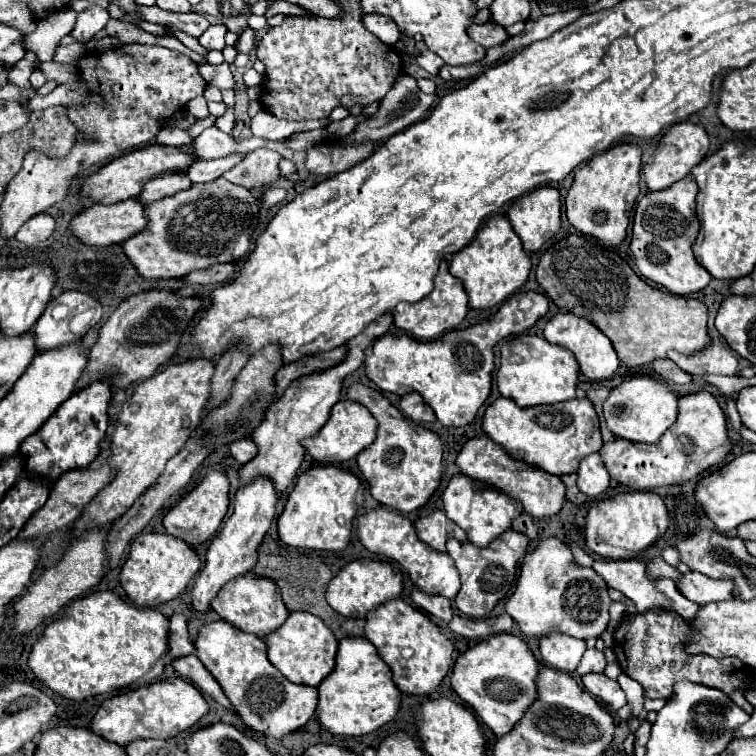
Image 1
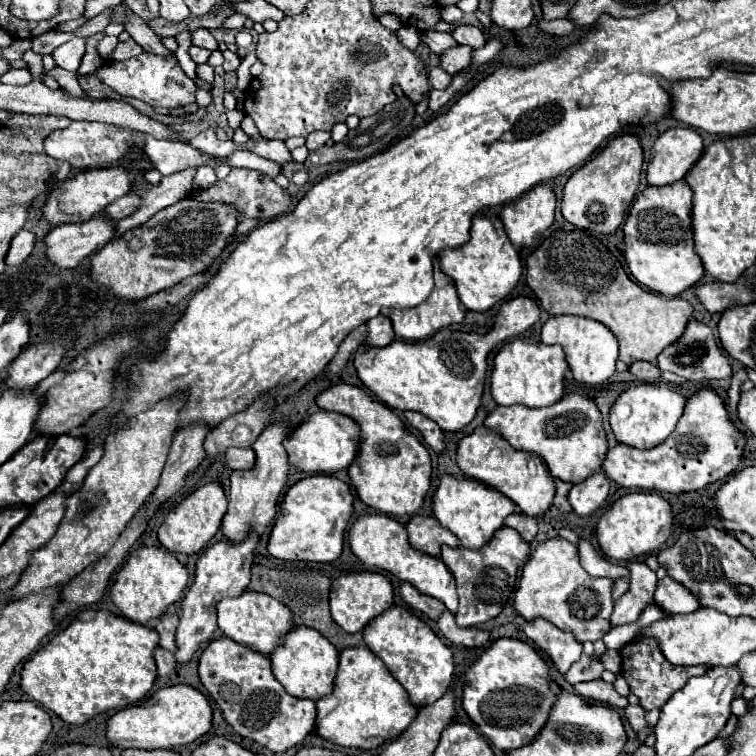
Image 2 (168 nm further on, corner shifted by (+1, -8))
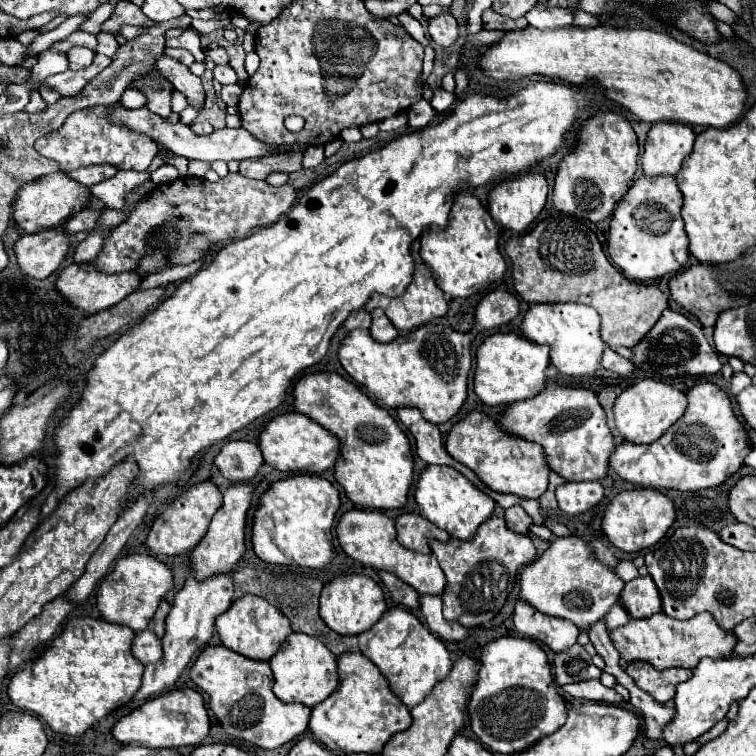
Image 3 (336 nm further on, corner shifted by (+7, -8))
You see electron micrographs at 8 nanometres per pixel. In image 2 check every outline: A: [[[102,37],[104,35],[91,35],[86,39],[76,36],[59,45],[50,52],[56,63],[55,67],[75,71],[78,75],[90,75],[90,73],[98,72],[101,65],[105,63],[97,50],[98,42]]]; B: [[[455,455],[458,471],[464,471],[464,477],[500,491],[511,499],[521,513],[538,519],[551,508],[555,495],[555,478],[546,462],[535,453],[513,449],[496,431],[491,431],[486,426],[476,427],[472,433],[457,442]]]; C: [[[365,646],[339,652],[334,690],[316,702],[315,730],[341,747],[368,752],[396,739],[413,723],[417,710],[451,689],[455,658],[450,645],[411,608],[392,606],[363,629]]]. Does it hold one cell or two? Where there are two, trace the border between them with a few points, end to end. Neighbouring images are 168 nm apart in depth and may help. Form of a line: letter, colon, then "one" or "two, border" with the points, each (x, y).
A: two, border (85, 39), (84, 51), (77, 71)
B: one
C: two, border (364, 646), (379, 658), (387, 670), (400, 683), (409, 700), (418, 708)

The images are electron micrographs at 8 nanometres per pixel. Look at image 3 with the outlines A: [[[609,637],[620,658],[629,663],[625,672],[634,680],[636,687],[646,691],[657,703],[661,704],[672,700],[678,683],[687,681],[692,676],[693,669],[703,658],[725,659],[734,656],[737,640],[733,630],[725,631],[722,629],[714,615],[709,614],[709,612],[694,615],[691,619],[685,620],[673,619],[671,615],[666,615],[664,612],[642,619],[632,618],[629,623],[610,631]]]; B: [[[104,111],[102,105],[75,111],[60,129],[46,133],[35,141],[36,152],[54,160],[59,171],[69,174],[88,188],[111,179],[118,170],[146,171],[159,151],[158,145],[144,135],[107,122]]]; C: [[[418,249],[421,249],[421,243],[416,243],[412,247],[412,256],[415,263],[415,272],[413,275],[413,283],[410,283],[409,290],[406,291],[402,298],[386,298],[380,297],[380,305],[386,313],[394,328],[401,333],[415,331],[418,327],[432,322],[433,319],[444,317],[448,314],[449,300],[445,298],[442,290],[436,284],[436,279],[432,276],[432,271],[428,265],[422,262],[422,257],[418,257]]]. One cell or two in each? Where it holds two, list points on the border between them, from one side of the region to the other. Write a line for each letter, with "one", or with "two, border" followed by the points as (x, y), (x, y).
A: two, border (629, 663), (639, 659), (650, 662), (660, 670), (670, 667), (685, 667), (692, 670)
B: two, border (119, 169), (113, 164), (99, 163), (80, 167), (69, 174)
C: one

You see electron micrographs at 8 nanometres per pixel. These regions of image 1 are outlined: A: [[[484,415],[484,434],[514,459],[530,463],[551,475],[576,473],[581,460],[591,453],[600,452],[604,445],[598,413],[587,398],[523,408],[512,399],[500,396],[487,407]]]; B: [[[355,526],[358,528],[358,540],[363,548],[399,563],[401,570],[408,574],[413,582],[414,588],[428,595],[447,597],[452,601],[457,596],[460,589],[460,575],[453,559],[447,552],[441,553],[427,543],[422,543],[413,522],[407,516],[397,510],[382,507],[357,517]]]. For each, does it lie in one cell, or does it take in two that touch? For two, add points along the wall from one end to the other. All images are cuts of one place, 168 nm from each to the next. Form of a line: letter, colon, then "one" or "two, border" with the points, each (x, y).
A: one
B: one

